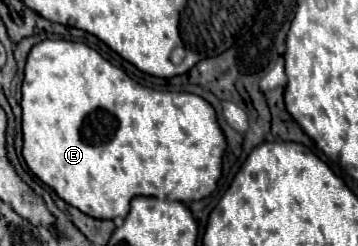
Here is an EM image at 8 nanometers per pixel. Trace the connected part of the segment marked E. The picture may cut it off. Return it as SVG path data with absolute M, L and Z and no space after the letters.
M43 40L35 44L27 56L25 62L25 78L21 86L21 130L23 130L23 158L27 168L49 188L57 192L61 200L71 204L73 208L81 210L83 214L99 220L113 220L113 218L125 218L129 212L129 202L135 196L153 196L153 198L169 198L177 202L193 202L209 196L217 180L221 176L221 156L225 150L225 138L217 126L215 110L211 108L209 102L203 98L189 94L189 92L157 92L151 88L145 88L137 82L133 82L123 70L115 68L109 64L105 58L101 58L93 48L77 42L67 42L67 40Z

